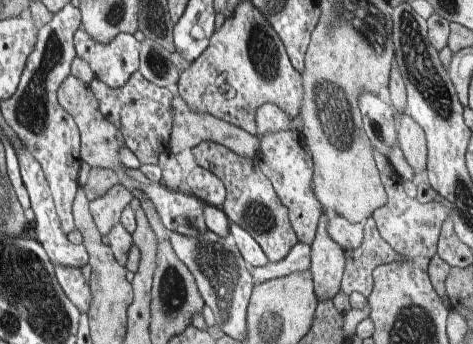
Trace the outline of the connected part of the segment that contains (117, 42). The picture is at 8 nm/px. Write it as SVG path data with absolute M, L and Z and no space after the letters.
M81 28L73 34L76 56L85 60L97 79L114 89L131 80L140 67L141 42L134 35L119 33L111 41L100 43Z

